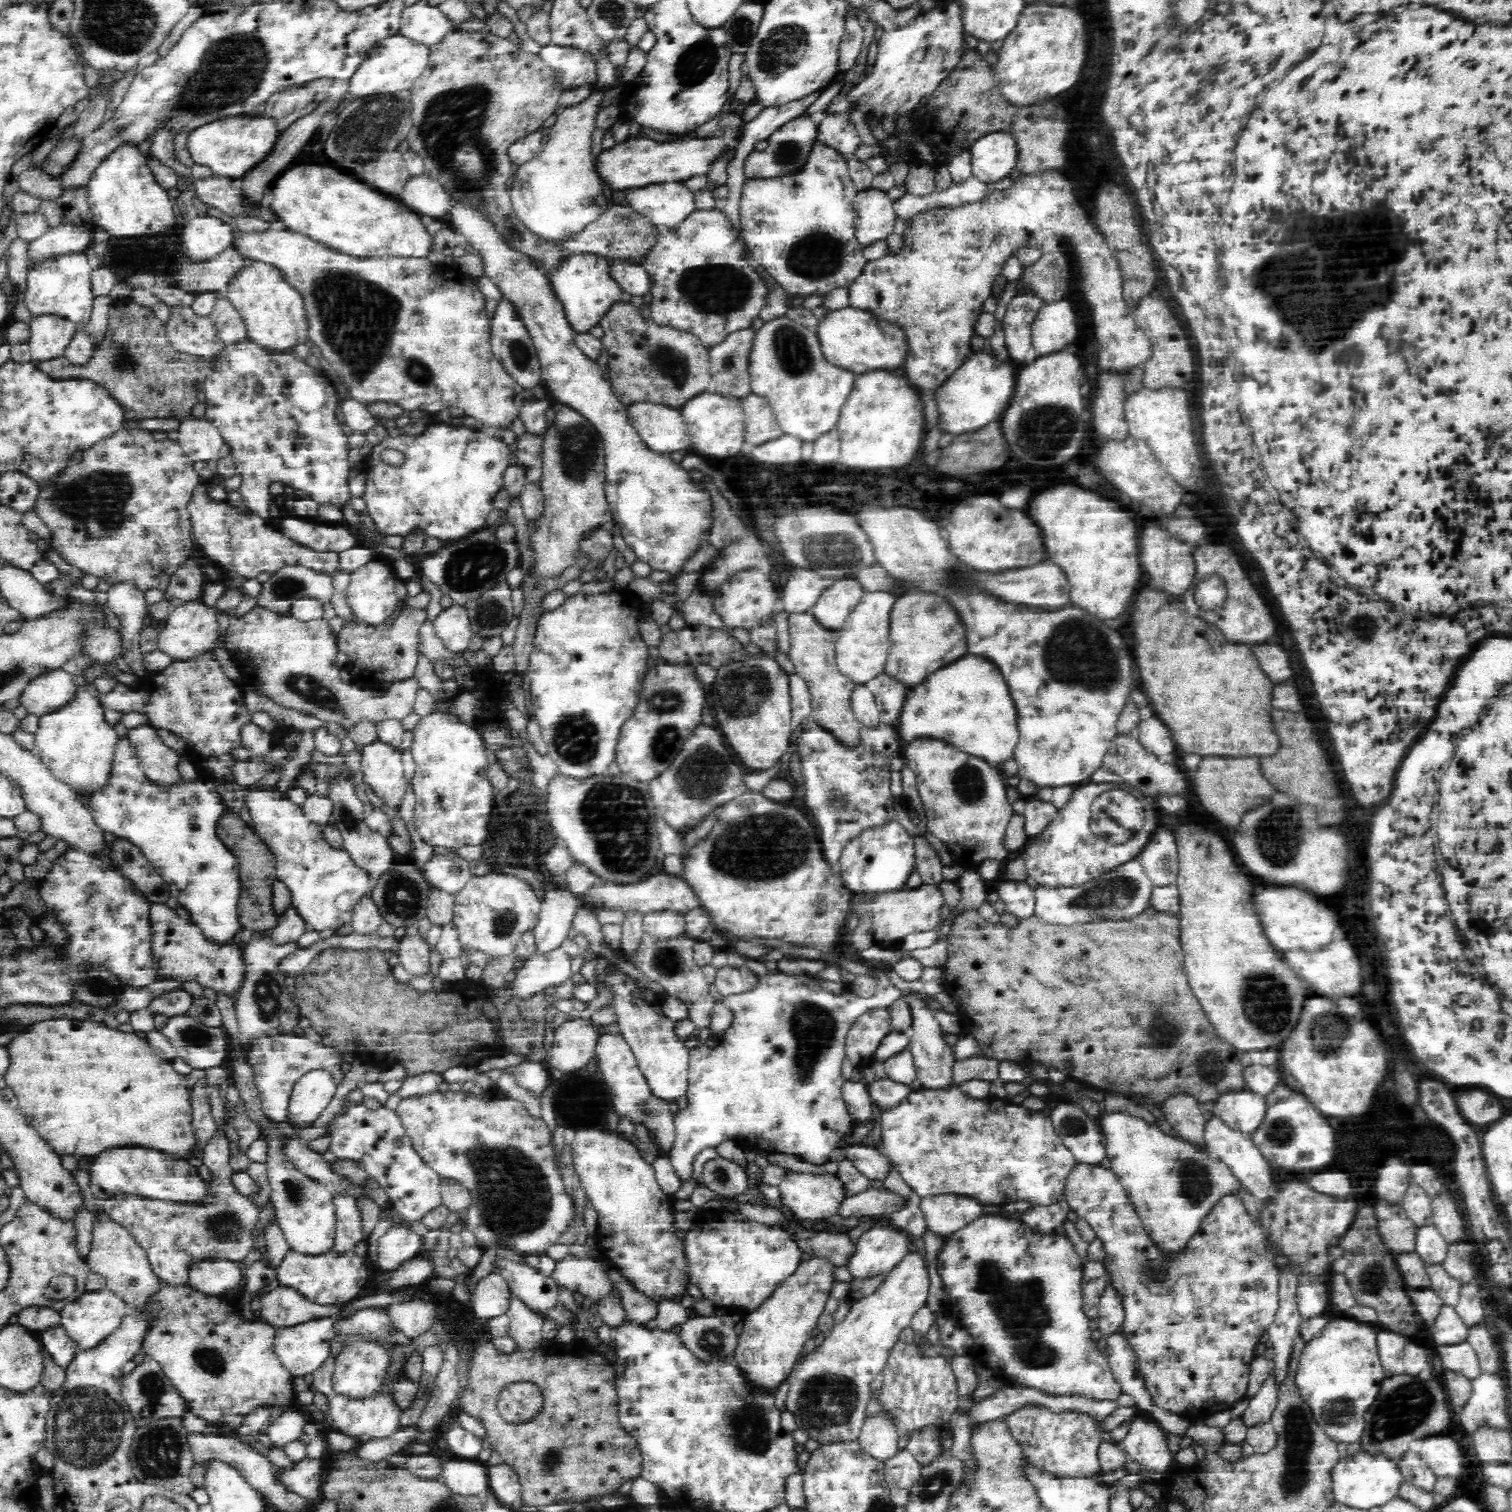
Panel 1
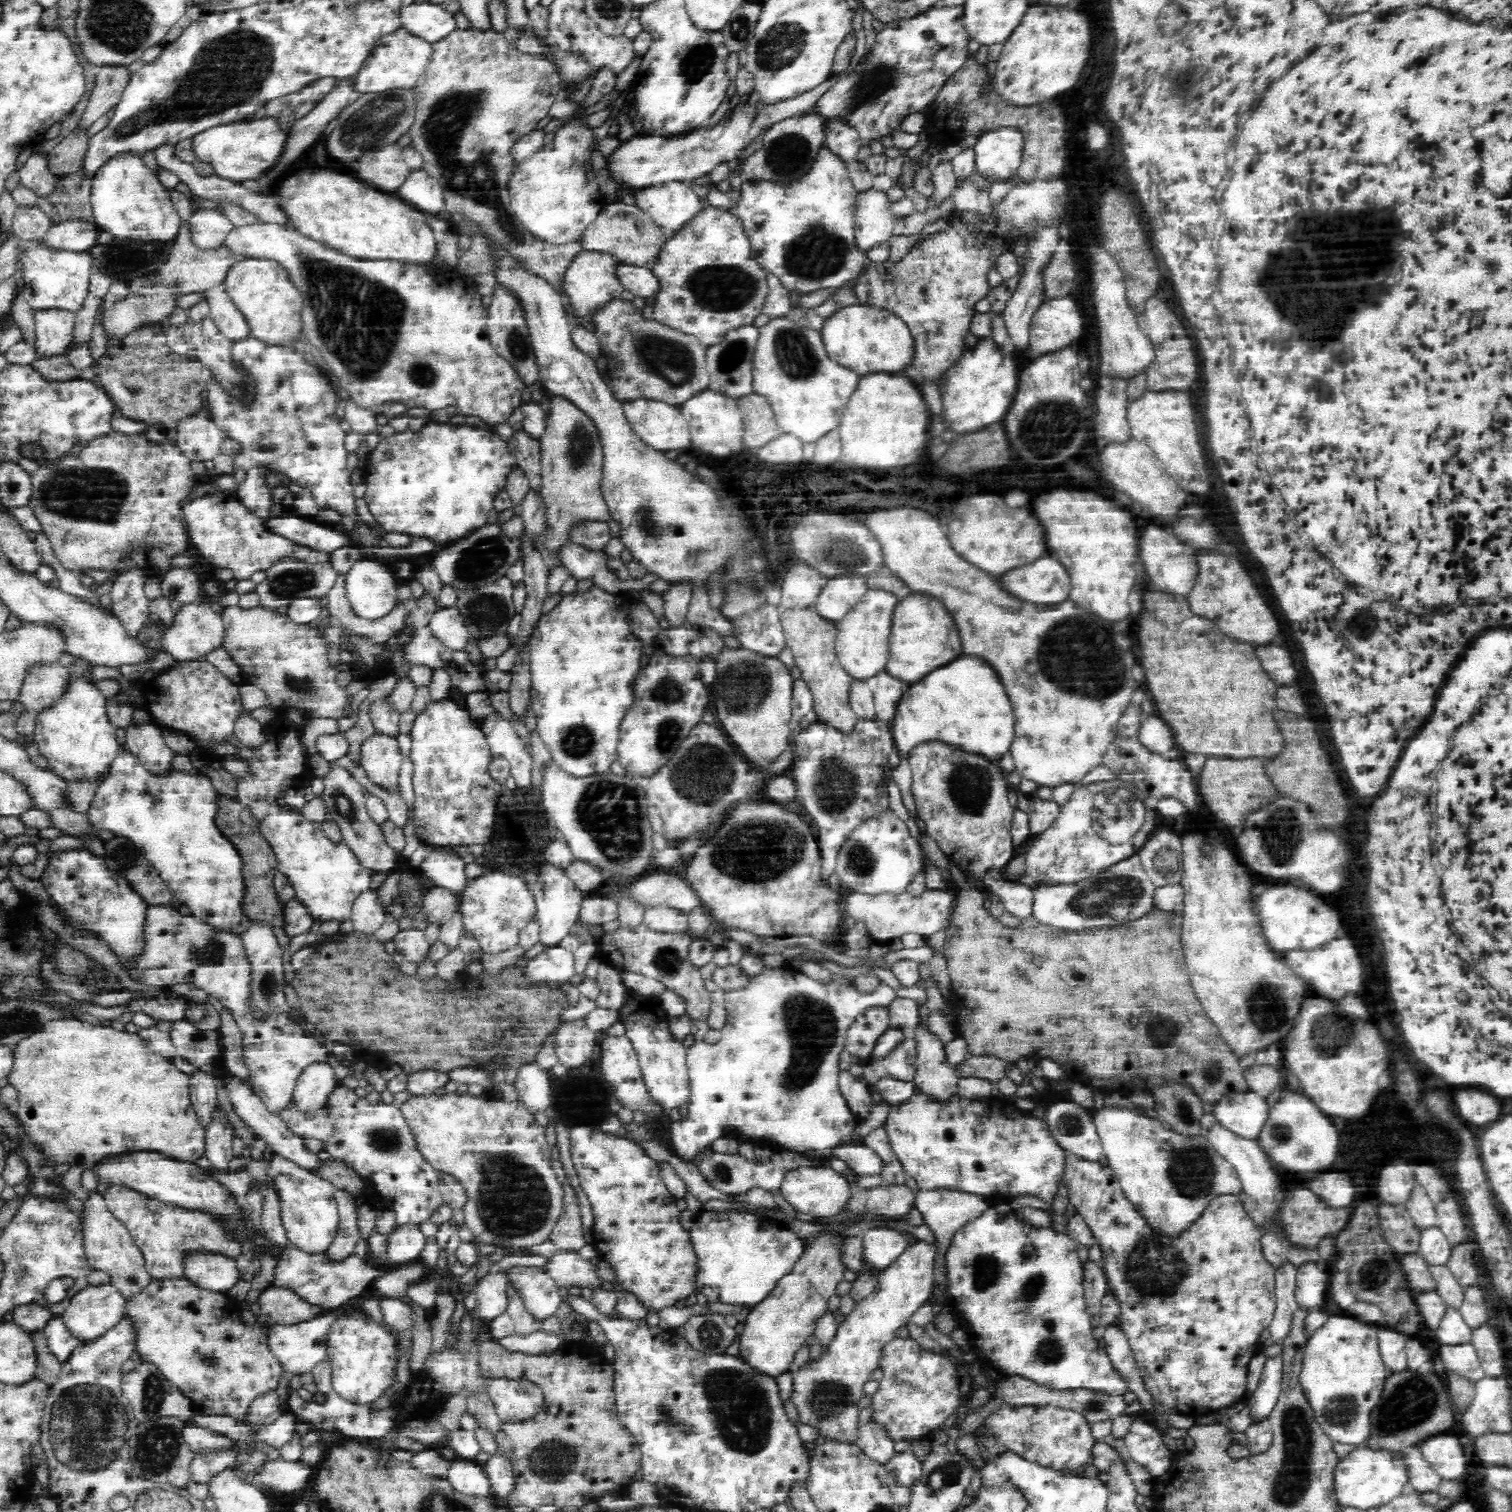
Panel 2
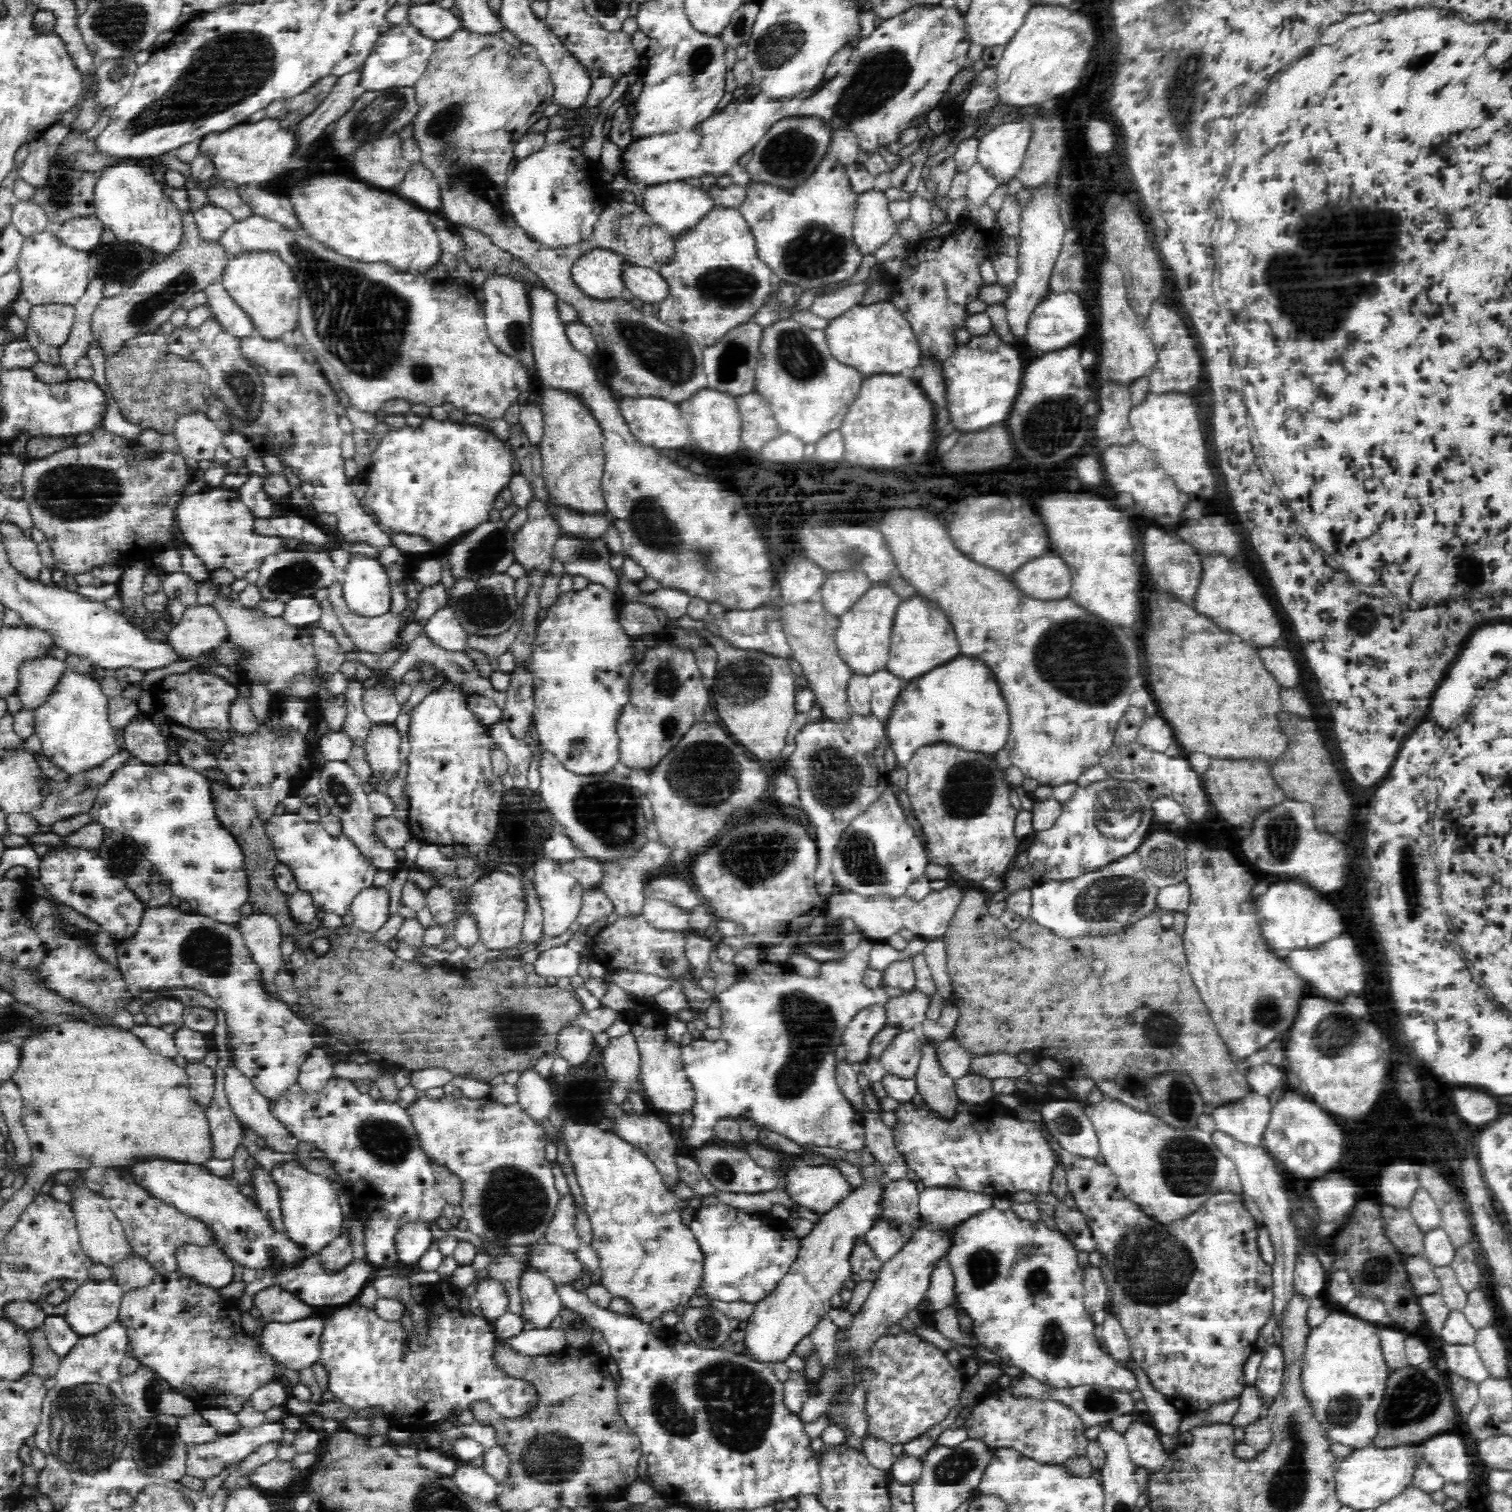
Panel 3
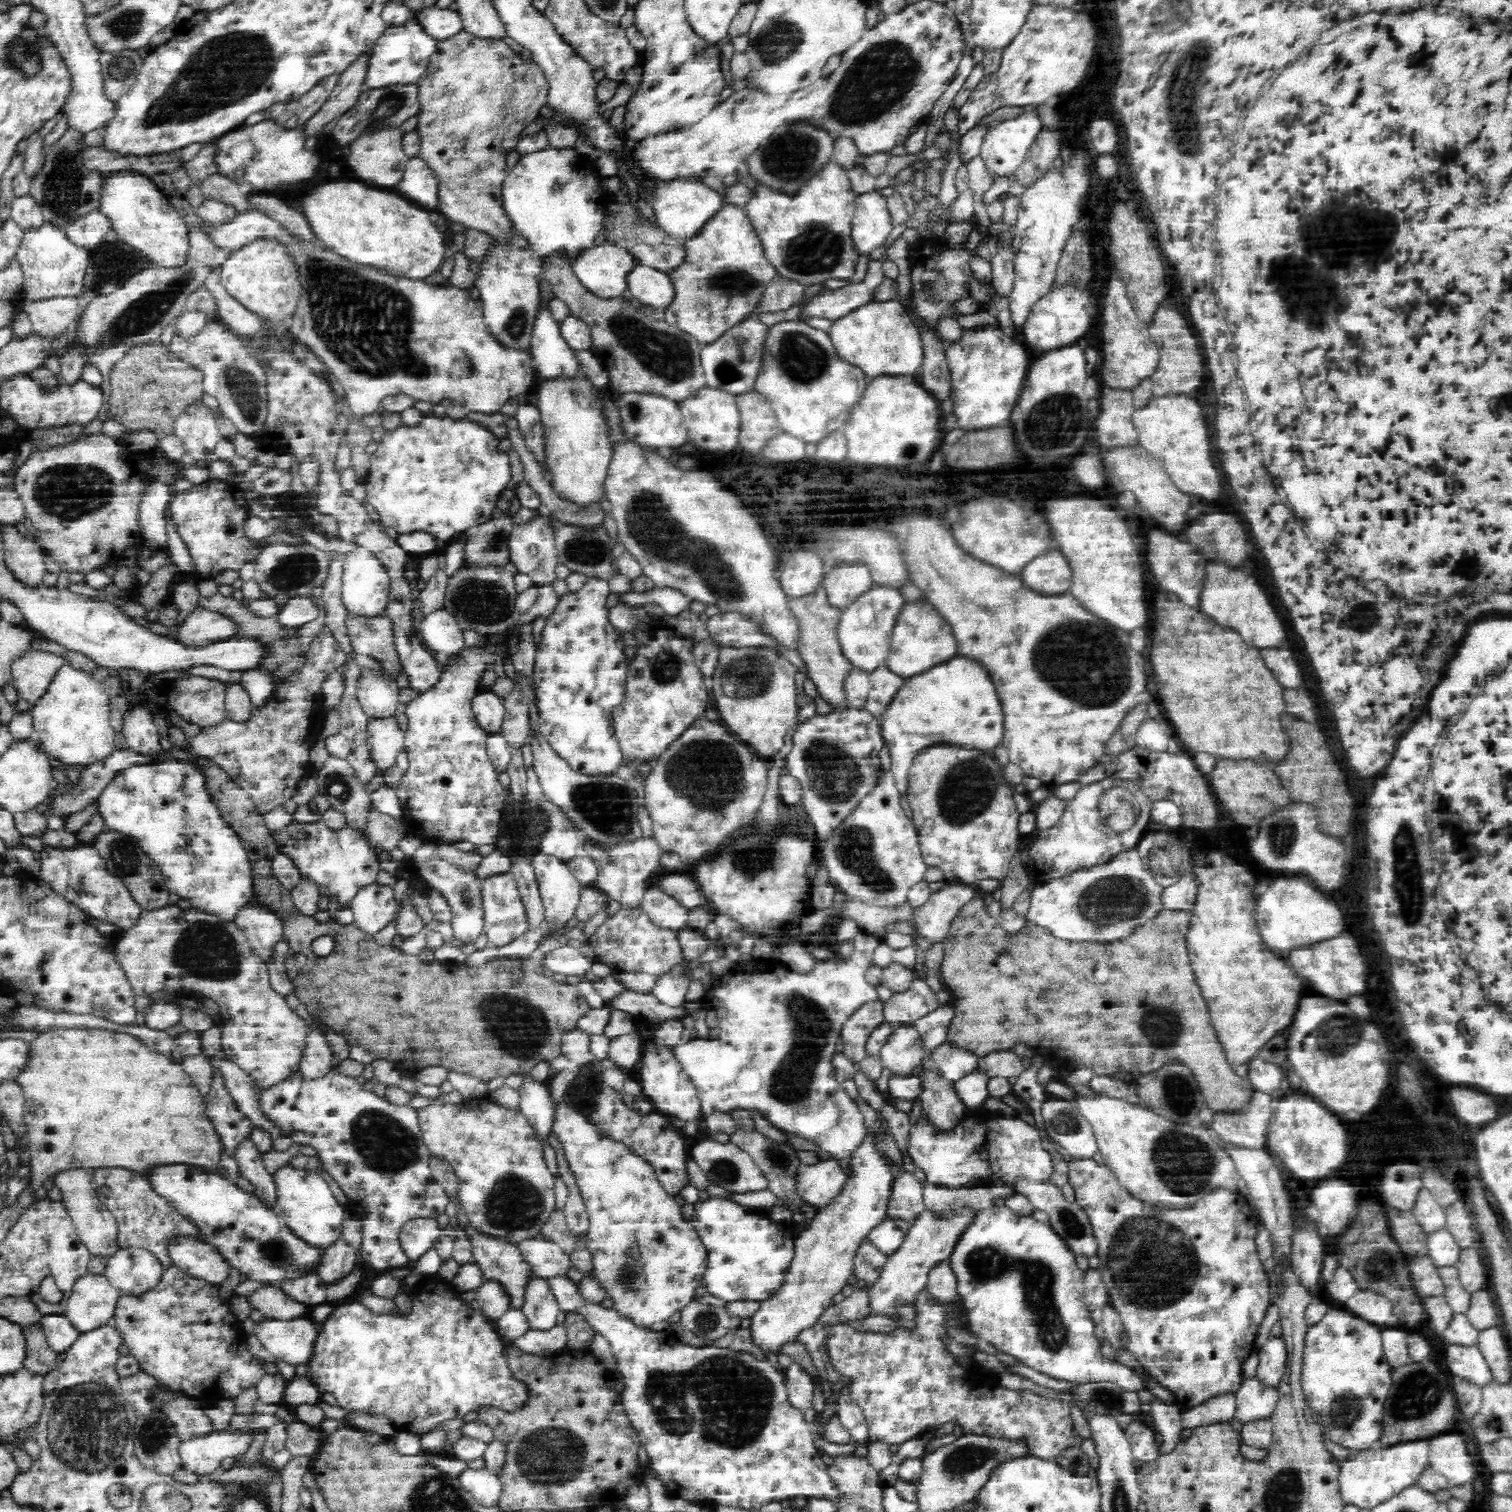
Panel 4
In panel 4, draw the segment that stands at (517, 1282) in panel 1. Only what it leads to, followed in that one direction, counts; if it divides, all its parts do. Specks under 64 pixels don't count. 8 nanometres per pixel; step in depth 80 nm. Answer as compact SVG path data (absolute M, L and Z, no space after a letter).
M532 1276L521 1308L530 1329L546 1331L556 1326L560 1310L554 1295L547 1289L545 1279Z

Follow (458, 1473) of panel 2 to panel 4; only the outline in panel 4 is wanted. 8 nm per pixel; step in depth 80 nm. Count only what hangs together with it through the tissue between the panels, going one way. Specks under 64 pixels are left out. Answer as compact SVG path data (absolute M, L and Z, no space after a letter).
M486 1468L479 1470L467 1470L459 1480L476 1503L484 1507L494 1507L499 1504L503 1487L496 1472Z

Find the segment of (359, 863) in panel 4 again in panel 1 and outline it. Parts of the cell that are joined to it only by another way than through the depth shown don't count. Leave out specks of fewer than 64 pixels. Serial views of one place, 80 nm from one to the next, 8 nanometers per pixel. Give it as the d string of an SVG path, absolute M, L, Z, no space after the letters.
M253 789L245 800L245 814L252 823L256 834L268 845L276 857L276 878L284 882L292 893L291 904L300 912L306 921L306 932L316 930L321 932L327 928L337 930L343 924L351 922L353 906L359 898L369 894L373 884L368 871L360 868L344 848L334 848L326 842L323 835L323 826L310 822L303 813L301 805L293 803L286 794L260 791Z

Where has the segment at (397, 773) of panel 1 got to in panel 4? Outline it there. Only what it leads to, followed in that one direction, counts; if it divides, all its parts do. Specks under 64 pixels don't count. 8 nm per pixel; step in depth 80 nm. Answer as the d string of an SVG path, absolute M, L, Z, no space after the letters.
M396 715L369 717L366 725L367 743L377 770L396 764L396 756L403 747L405 732L400 729Z

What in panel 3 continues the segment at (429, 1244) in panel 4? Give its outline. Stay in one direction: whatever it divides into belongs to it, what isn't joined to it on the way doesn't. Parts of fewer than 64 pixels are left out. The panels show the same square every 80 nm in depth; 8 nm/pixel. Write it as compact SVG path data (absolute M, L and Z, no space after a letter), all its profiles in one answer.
M408 1221L403 1224L394 1236L400 1264L410 1265L418 1262L434 1240L436 1239L432 1237L429 1222Z

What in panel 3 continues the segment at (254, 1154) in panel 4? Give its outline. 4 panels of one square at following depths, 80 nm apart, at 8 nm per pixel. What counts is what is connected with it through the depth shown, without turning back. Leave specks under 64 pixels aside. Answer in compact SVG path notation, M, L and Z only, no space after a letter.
M260 1166L251 1172L249 1179L252 1180L252 1186L256 1191L256 1200L260 1209L262 1209L262 1213L272 1221L272 1225L276 1229L281 1231L285 1226L281 1215L279 1190L272 1175Z

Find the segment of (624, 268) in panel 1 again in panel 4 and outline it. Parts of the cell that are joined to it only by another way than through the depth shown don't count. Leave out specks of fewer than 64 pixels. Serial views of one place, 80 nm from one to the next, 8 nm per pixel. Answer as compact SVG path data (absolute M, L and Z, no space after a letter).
M637 262L626 280L632 298L642 302L643 309L666 311L674 300L672 277L657 268Z

